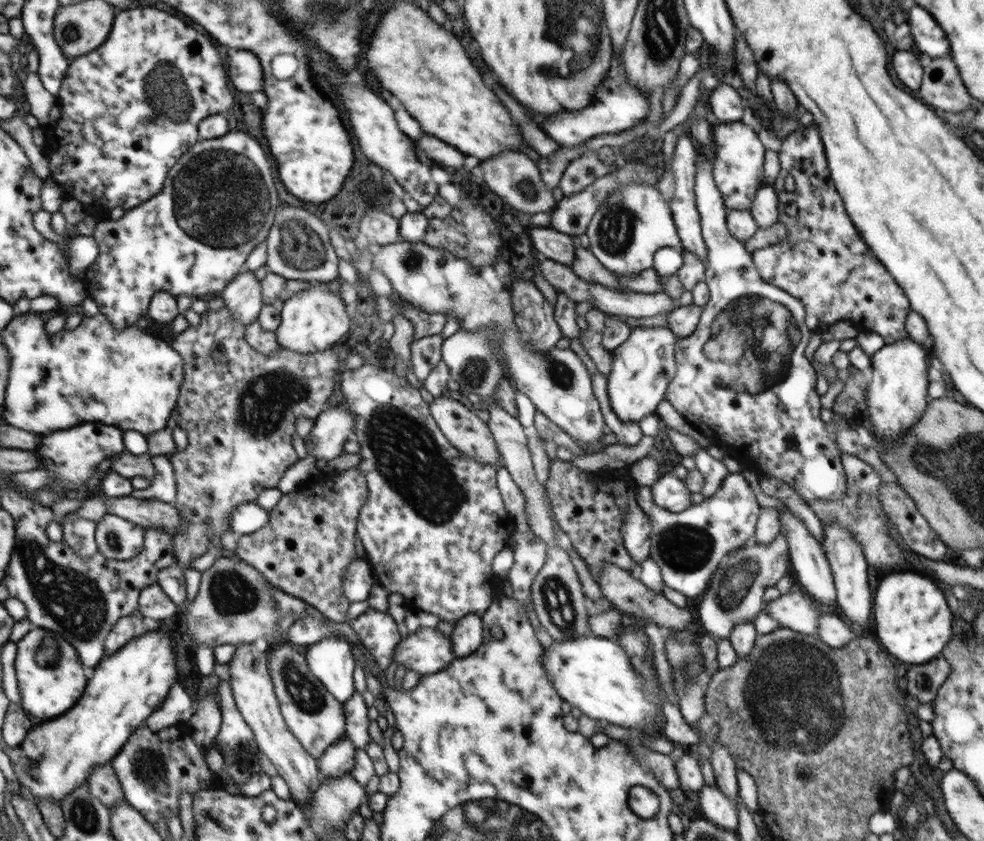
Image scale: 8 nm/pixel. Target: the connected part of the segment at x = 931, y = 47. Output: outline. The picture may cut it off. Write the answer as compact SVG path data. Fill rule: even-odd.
M914 4L908 10L907 23L914 38L914 49L918 53L926 53L931 58L950 55L950 45L944 29L936 19L921 6Z

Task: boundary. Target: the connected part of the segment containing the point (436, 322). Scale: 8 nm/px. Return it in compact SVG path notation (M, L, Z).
M392 293L389 299L408 308L402 311L402 315L414 326L414 341L428 336L441 335L444 325L448 322L448 316L444 313L409 309L408 303L402 301L398 293Z

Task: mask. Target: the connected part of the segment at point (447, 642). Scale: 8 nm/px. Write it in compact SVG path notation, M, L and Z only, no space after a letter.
M419 628L414 633L399 640L399 643L393 650L392 660L402 664L407 670L413 670L422 677L428 677L429 674L437 673L446 668L455 659L453 646L449 636L444 636L435 628Z

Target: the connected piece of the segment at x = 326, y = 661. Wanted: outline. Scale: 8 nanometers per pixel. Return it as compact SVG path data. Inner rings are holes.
M324 637L303 648L310 672L344 704L354 693L355 646L342 637Z

